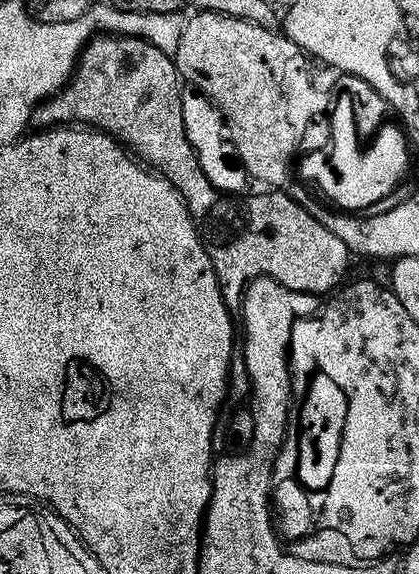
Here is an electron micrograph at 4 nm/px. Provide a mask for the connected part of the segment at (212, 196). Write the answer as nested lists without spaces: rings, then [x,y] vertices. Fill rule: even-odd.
[[[99,35],[88,43],[79,56],[71,84],[66,85],[57,96],[35,108],[30,128],[46,131],[74,125],[90,127],[114,137],[120,146],[130,150],[146,168],[165,178],[182,195],[187,210],[198,224],[219,280],[225,307],[232,318],[242,318],[243,296],[247,293],[248,285],[252,281],[258,281],[260,277],[268,277],[270,281],[276,281],[289,291],[312,295],[331,293],[339,284],[342,286],[348,280],[347,268],[353,262],[351,250],[345,247],[345,243],[341,243],[341,239],[337,239],[337,235],[333,235],[333,231],[321,227],[321,223],[317,223],[317,219],[313,219],[313,215],[309,215],[305,207],[297,207],[297,203],[293,203],[286,192],[275,191],[270,194],[272,197],[255,197],[248,205],[238,205],[235,202],[238,200],[228,199],[211,185],[186,135],[182,114],[184,90],[179,89],[179,85],[181,86],[181,78],[173,58],[153,47],[151,42],[140,41],[138,37]]]

